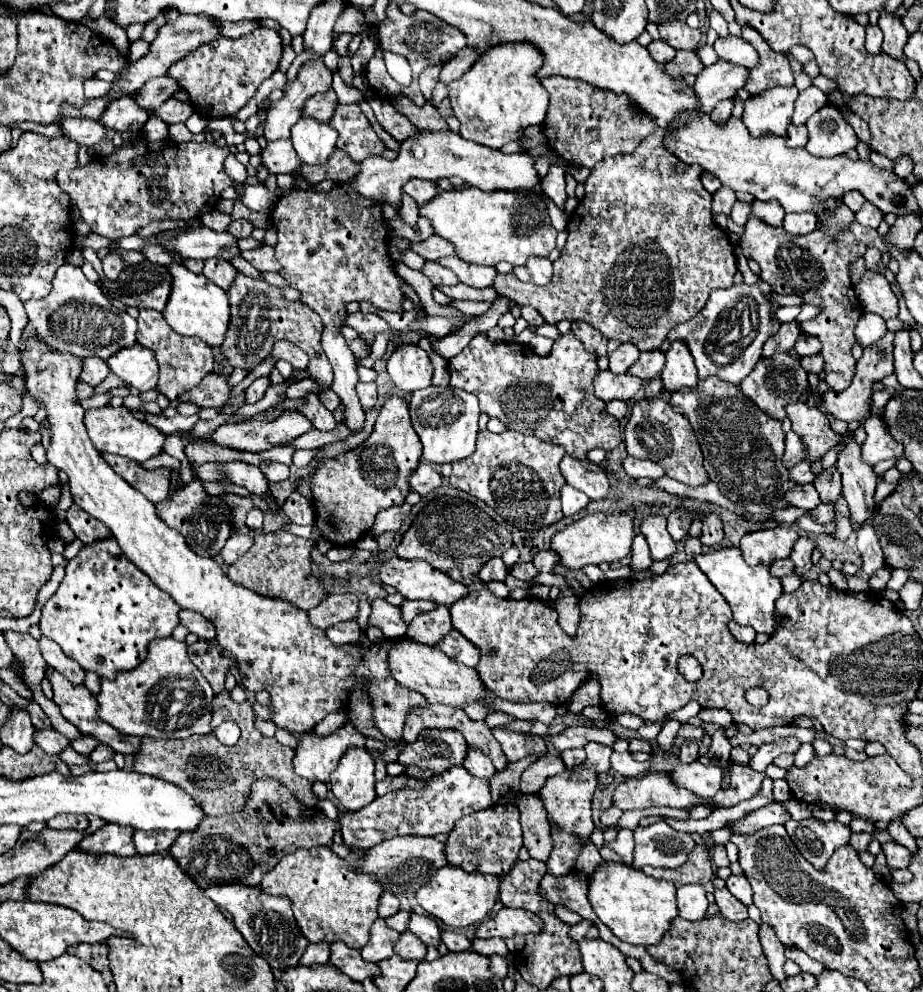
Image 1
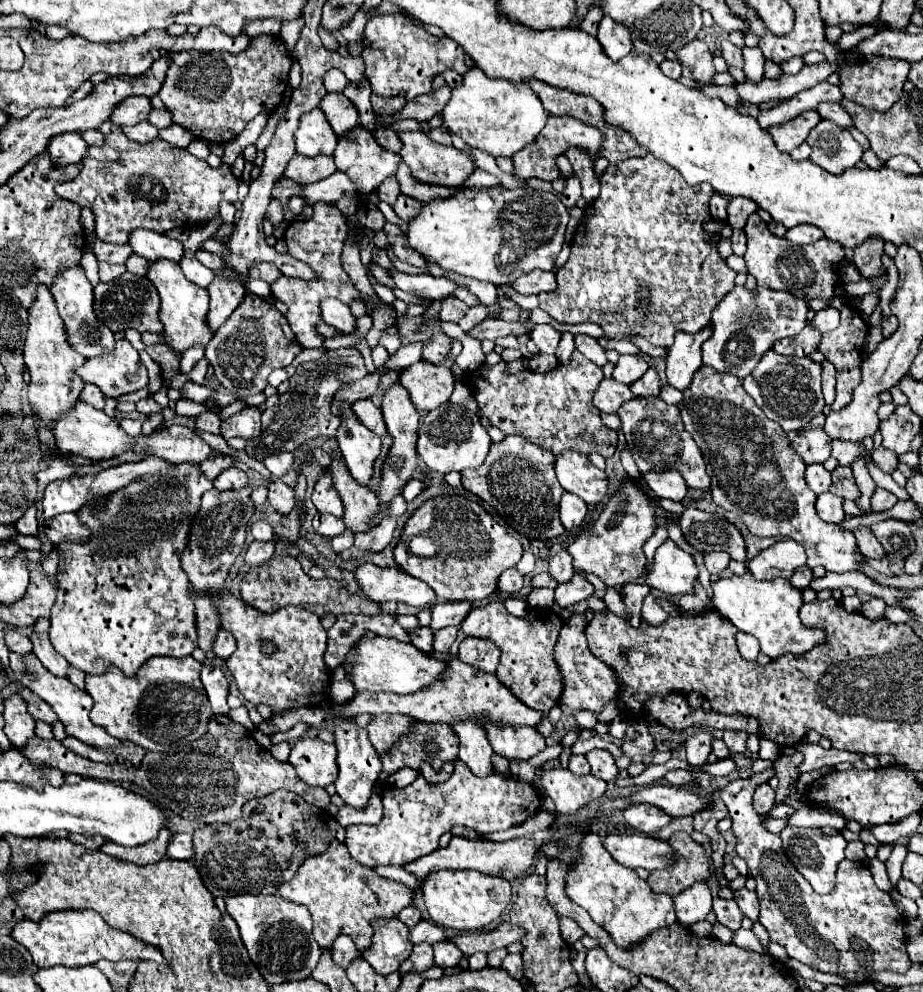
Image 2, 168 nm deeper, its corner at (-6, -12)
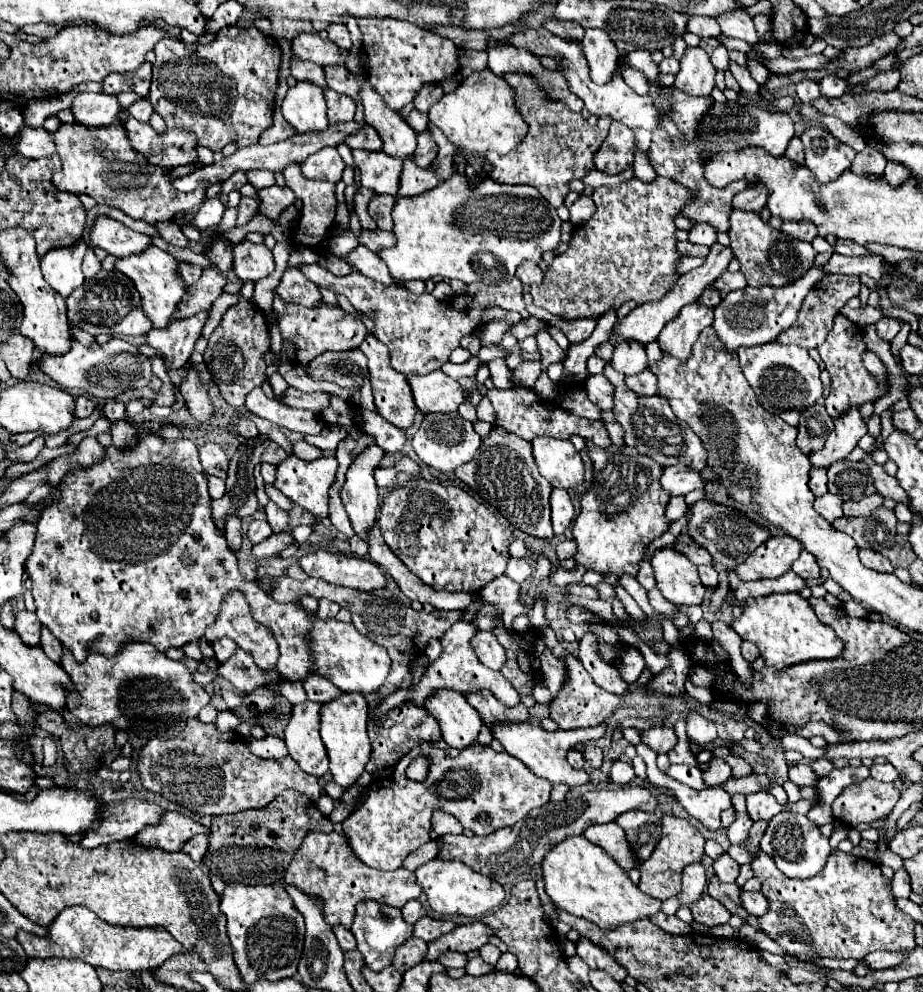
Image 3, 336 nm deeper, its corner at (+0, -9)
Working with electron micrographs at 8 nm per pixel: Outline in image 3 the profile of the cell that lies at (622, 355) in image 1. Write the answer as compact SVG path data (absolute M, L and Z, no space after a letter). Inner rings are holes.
M624 341L624 343L616 345L614 357L610 363L622 375L638 375L640 371L644 371L648 367L644 345L636 343L636 341Z

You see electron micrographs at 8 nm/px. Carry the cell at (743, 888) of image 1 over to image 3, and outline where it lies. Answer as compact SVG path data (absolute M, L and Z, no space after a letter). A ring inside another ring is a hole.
M740 891L740 901L742 907L748 911L748 915L760 917L762 913L768 911L768 901L760 891Z

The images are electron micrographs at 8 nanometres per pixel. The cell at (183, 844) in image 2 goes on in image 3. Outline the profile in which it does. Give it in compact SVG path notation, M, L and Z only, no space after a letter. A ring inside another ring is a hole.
M196 835L196 837L192 837L192 841L186 841L182 847L182 851L188 853L196 863L202 861L206 849L208 849L208 837L206 835Z

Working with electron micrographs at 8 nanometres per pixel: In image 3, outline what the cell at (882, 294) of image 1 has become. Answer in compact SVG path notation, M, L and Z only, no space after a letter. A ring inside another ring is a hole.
M884 317L884 319L880 319L876 323L878 335L882 339L886 339L886 341L892 341L900 333L900 329L902 329L902 321L900 319L894 319L894 317Z

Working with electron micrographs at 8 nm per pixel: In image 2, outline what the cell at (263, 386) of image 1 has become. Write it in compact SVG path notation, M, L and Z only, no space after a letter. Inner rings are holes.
M248 406L242 412L234 414L232 418L222 420L220 430L222 430L222 436L226 440L234 438L234 436L250 440L250 438L260 434L260 412L256 408L252 408L252 406Z

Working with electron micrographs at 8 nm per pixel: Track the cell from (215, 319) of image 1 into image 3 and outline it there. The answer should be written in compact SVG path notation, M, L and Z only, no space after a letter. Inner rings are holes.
M150 245L140 255L130 255L130 257L120 259L116 263L116 269L122 271L124 275L128 275L134 281L134 285L140 291L140 297L142 297L144 313L152 321L152 325L156 329L168 329L168 325L172 325L176 321L178 303L182 301L184 293L188 291L188 287L184 285L184 281L178 273L178 261L170 253Z

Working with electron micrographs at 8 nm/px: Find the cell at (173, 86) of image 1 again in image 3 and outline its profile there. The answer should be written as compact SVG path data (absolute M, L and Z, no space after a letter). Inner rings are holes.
M78 93L70 109L78 119L78 123L88 127L112 125L116 117L120 117L120 113L124 111L116 95L102 93Z

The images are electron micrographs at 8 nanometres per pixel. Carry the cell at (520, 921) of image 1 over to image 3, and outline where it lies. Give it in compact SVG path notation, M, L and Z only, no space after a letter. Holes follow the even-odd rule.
M482 921L476 923L468 923L468 925L458 925L456 929L452 929L452 933L442 935L440 939L428 943L428 961L436 961L438 955L442 955L444 951L458 951L458 953L468 953L468 951L476 951L482 945L486 945L492 937L492 927L486 927Z

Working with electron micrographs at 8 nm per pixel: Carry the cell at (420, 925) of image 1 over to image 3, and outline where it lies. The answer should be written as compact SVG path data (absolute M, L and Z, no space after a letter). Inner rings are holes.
M448 951L448 953L444 953L444 957L438 957L438 963L442 963L444 967L464 967L466 965L466 955Z

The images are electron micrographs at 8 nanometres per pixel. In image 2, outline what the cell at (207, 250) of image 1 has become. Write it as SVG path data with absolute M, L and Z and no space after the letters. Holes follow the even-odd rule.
M134 230L134 232L130 232L128 246L132 248L132 252L136 256L142 256L150 262L160 260L160 258L180 262L182 254L184 254L182 242L166 238L164 234L156 234L152 230Z

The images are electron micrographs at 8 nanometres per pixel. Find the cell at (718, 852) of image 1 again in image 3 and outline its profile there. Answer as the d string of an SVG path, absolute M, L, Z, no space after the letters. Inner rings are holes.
M722 853L714 861L714 871L716 871L716 875L720 877L722 883L734 883L736 877L738 877L738 869L740 869L740 865L734 859L730 859L728 853Z

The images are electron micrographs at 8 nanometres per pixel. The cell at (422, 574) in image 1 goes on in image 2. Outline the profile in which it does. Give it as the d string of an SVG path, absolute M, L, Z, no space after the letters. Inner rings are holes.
M366 562L356 568L354 578L362 594L374 602L394 600L410 606L430 606L436 602L434 592L430 592L426 584L398 568L380 568Z

